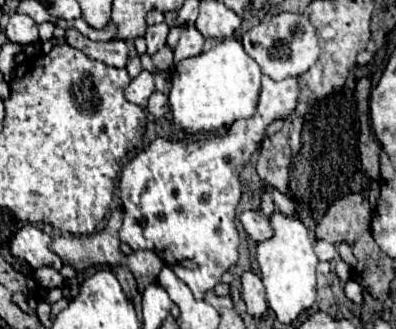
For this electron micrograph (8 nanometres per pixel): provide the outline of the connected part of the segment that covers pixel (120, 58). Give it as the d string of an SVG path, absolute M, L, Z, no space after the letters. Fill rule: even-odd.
M67 29L65 39L71 47L83 51L87 57L107 63L111 67L125 67L125 63L127 63L129 49L121 39L113 39L113 41L105 41L105 43L91 41L85 35L79 35L79 31L75 31L75 29Z

